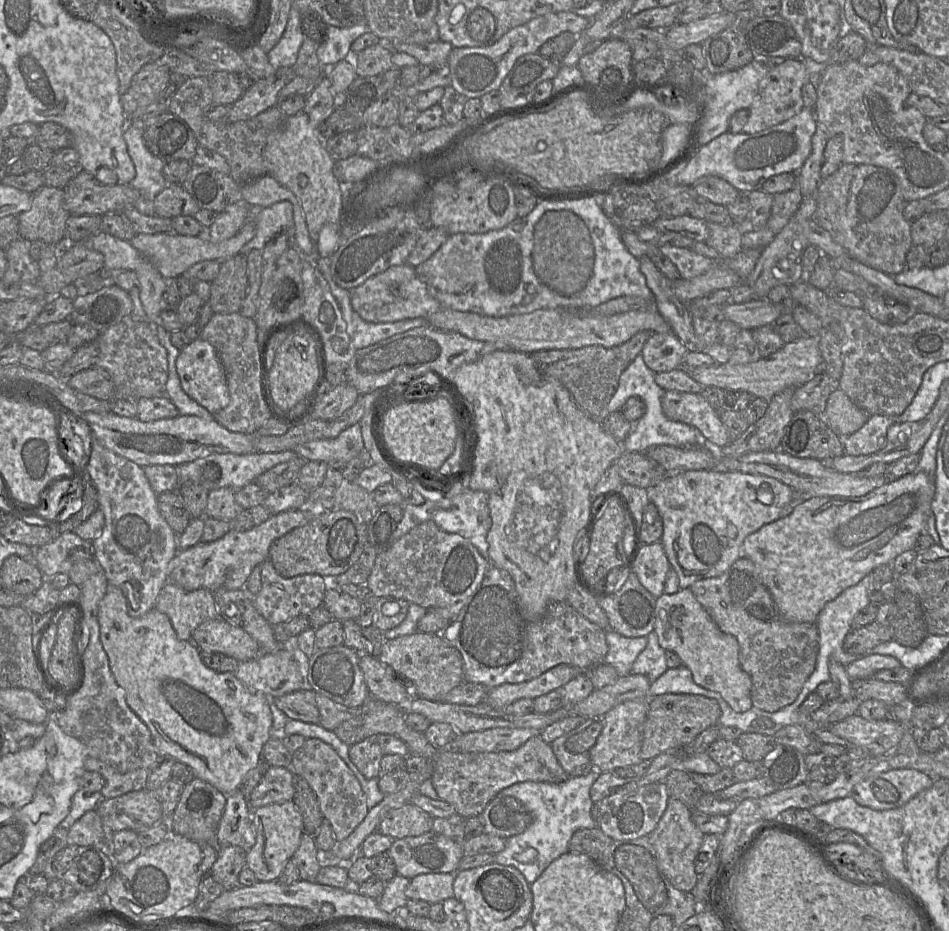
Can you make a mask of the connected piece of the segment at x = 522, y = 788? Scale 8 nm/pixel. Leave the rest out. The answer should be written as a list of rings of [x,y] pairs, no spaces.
[[[593,769],[560,783],[525,781],[501,790],[500,795],[515,797],[528,806],[534,814],[534,821],[524,832],[506,839],[504,850],[495,854],[495,862],[515,867],[532,884],[555,859],[569,851],[574,832],[598,827],[591,812],[594,802],[590,789],[600,773]]]

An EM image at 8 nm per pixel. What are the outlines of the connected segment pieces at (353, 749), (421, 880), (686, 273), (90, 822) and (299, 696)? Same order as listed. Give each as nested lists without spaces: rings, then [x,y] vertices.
[[[370,736],[361,742],[351,745],[348,755],[365,778],[379,778],[383,752],[375,736]]]
[[[425,873],[410,879],[406,889],[408,899],[423,900],[430,904],[454,897],[455,873]]]
[[[662,245],[662,253],[676,266],[680,277],[690,279],[707,272],[714,260],[694,252],[691,248]]]
[[[96,809],[87,811],[67,831],[68,845],[100,845],[107,837],[107,831]]]
[[[305,687],[271,700],[289,720],[319,724],[320,713],[316,704],[316,693]]]

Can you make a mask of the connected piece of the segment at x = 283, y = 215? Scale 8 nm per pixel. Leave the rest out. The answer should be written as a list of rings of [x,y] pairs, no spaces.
[[[289,201],[277,202],[263,209],[251,209],[251,216],[254,216],[255,220],[255,236],[243,246],[240,253],[247,255],[253,249],[262,251],[280,232],[288,235],[289,247],[295,246],[293,206]]]

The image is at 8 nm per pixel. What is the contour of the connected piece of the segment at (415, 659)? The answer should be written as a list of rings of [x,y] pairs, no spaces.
[[[415,631],[412,634],[385,640],[378,659],[407,683],[415,697],[443,701],[446,694],[464,681],[460,652],[446,644],[441,634]]]

